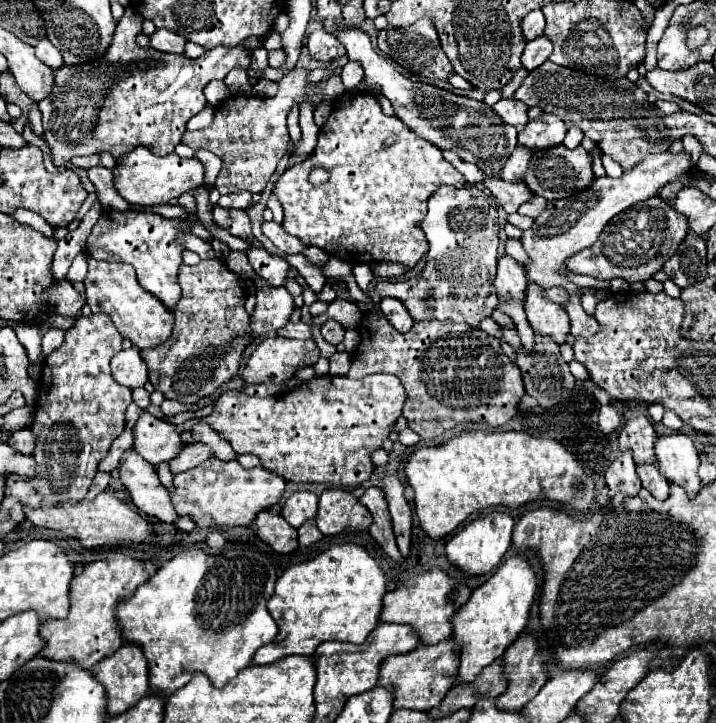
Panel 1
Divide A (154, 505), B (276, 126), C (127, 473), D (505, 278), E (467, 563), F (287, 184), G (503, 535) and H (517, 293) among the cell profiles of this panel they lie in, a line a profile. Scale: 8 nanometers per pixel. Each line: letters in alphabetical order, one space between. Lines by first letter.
A C
B
D H
E G
F

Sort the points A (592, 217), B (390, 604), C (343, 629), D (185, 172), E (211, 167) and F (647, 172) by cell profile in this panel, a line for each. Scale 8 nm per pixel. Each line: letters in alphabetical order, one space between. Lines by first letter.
A F
B
C
D
E

